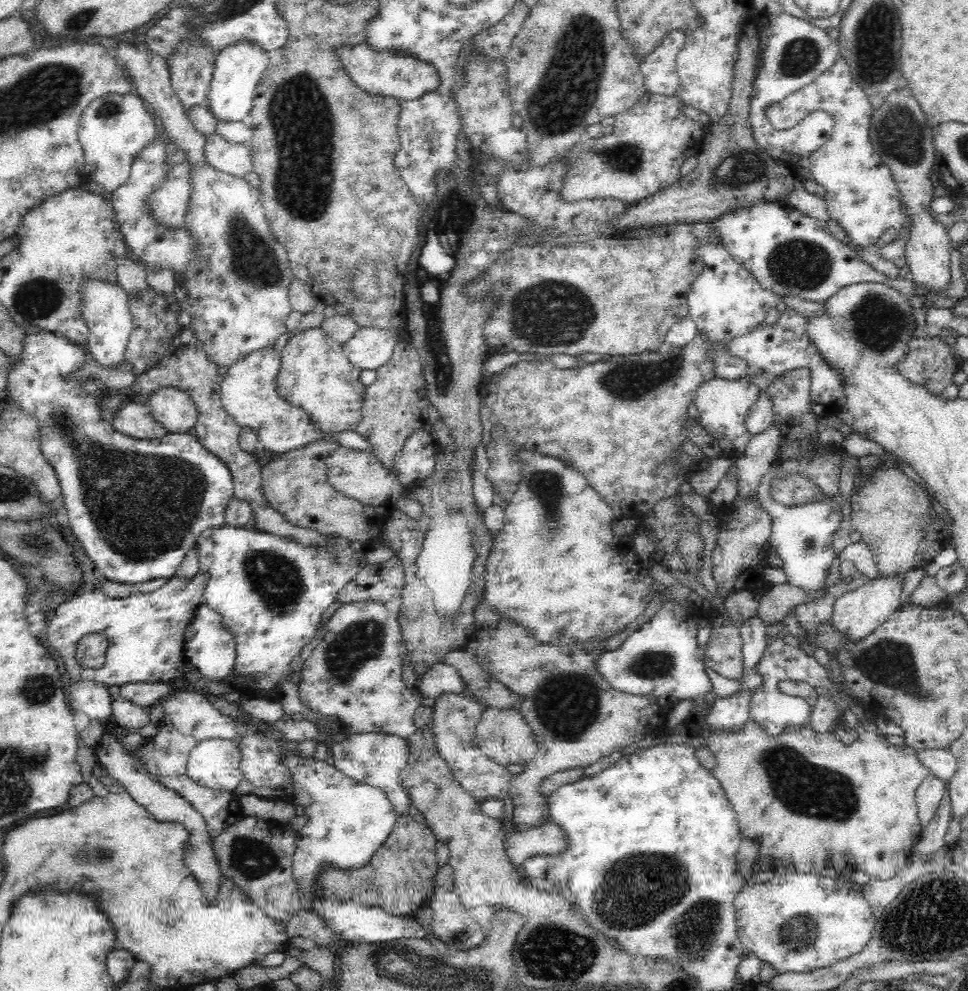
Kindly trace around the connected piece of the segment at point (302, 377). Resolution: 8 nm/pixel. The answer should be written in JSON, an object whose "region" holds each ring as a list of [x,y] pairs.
{"region":[[[321,328],[304,332],[296,330],[281,350],[276,393],[292,406],[307,411],[312,425],[322,433],[355,430],[362,419],[360,406],[364,388],[360,383],[360,369],[352,366],[342,345],[332,341]]]}

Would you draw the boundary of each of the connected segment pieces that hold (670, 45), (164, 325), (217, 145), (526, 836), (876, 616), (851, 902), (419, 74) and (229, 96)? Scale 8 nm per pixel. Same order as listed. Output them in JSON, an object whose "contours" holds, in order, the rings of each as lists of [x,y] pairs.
{"contours":[[[[671,29],[655,50],[646,54],[640,64],[644,75],[645,87],[648,93],[672,96],[677,94],[679,76],[675,67],[675,57],[684,46],[684,32],[682,29]]],[[[148,287],[139,297],[138,295],[129,296],[133,330],[125,350],[122,367],[133,369],[134,374],[141,375],[156,366],[178,335],[179,324],[176,322],[176,316],[178,316],[177,310],[180,308],[180,299],[180,292],[164,296],[164,294],[157,294],[151,287]]],[[[218,133],[207,137],[204,161],[212,169],[243,179],[253,172],[250,142],[230,142]]],[[[548,821],[539,827],[507,833],[505,851],[509,861],[517,868],[532,855],[555,855],[567,849],[569,841],[560,826]]],[[[884,578],[884,580],[871,580],[870,584],[864,584],[854,591],[843,593],[833,604],[833,612],[830,621],[832,627],[847,638],[848,642],[858,642],[872,634],[876,627],[884,624],[888,616],[902,604],[900,596],[900,584],[902,580],[896,578]]],[[[784,874],[768,878],[768,882],[748,879],[733,901],[738,936],[744,948],[768,962],[780,974],[803,973],[828,968],[854,954],[858,954],[872,936],[876,919],[870,905],[862,896],[862,888],[854,882],[836,882],[820,874]]],[[[366,43],[343,45],[336,48],[336,59],[344,71],[368,94],[390,96],[399,100],[414,100],[435,90],[440,84],[436,69],[426,61],[418,61],[412,55],[396,53],[396,50],[376,51]]],[[[248,40],[234,42],[217,54],[206,105],[219,122],[236,122],[247,119],[247,115],[253,107],[257,82],[265,73],[268,65],[270,65],[268,51]]]]}

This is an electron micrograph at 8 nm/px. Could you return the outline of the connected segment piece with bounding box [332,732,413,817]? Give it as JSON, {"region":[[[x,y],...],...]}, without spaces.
{"region":[[[364,732],[362,734],[351,734],[345,742],[332,745],[333,766],[346,776],[382,789],[392,803],[397,815],[410,817],[413,802],[399,779],[400,771],[404,768],[409,758],[410,749],[408,742],[393,734],[380,734]]]}

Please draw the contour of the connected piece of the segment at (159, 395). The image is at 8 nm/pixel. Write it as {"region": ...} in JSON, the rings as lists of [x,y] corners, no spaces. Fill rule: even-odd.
{"region":[[[160,386],[143,399],[152,416],[168,433],[187,433],[198,416],[193,398],[175,386]]]}

